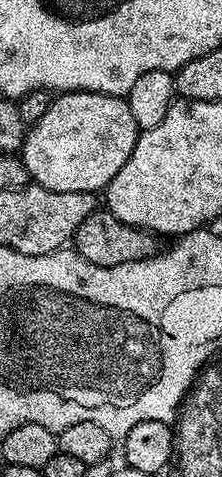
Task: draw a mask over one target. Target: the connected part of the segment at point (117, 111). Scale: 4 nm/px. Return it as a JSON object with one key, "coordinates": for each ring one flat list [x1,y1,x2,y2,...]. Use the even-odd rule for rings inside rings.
{"coordinates":[[93,90,62,92,36,125,29,127,20,151,33,185,52,192,105,191,107,184,132,156,140,131,125,97]]}

